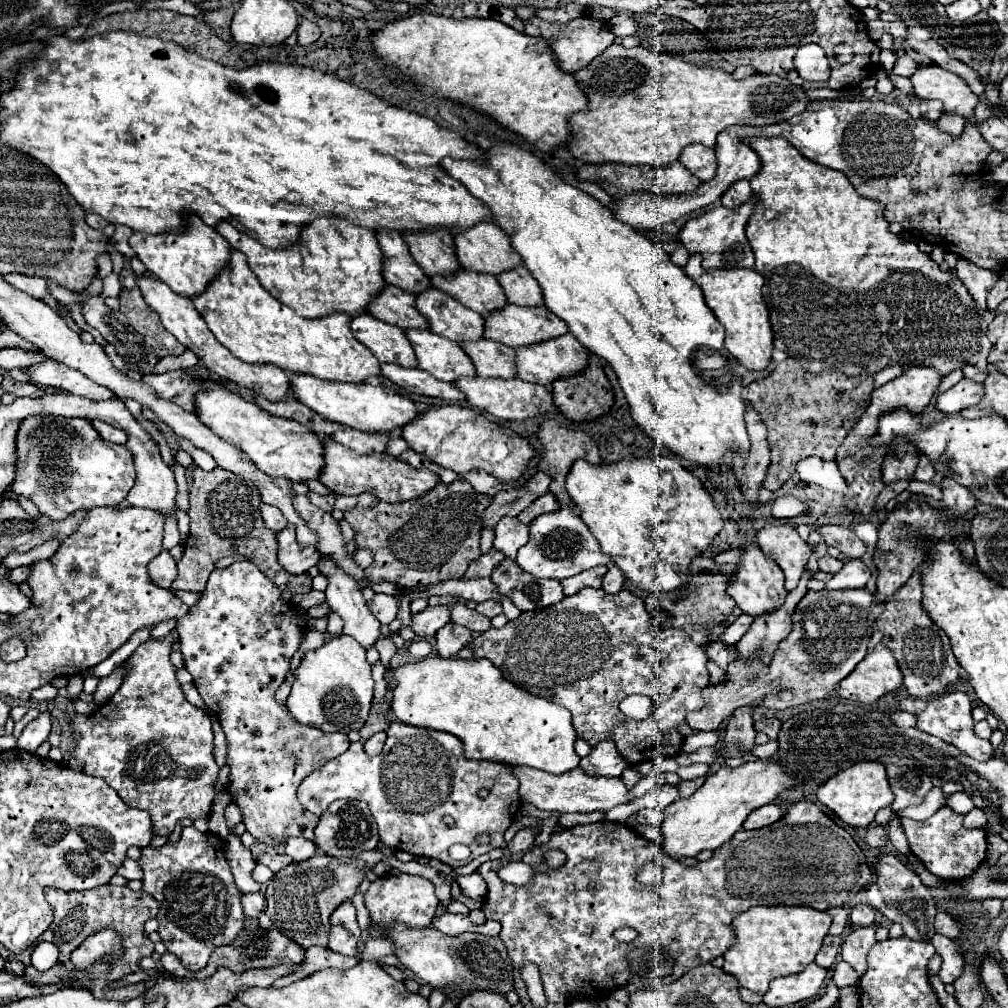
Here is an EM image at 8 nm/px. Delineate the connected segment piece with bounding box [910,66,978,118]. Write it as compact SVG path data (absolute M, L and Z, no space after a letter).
M920 66L910 80L918 98L944 102L944 112L956 112L964 118L974 116L978 96L956 74L940 66Z

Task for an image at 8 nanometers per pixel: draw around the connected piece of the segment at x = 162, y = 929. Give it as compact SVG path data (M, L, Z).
M186 826L182 830L182 836L174 844L164 844L160 848L148 846L142 850L142 858L138 864L144 870L144 880L142 888L158 902L158 934L168 948L168 952L176 954L182 962L184 968L188 970L202 970L212 954L214 948L222 944L230 944L236 934L244 926L244 912L242 912L242 892L234 884L234 876L230 872L230 866L226 862L226 852L224 852L224 842L212 832L198 832L194 826Z

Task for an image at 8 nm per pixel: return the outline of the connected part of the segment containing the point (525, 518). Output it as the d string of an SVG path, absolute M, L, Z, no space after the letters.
M548 492L540 498L536 498L526 510L522 510L522 514L518 514L518 520L524 522L524 524L530 524L534 518L542 516L542 514L550 514L550 512L558 512L560 510L560 504L558 500Z

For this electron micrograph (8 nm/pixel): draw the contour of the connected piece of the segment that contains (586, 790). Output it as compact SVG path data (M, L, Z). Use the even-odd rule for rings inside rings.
M510 766L512 774L518 778L518 794L522 802L530 802L540 810L556 810L564 812L594 812L594 810L610 810L618 804L628 802L628 788L624 786L622 778L602 778L602 776L588 776L584 770L576 768L568 774L554 776L526 766Z

